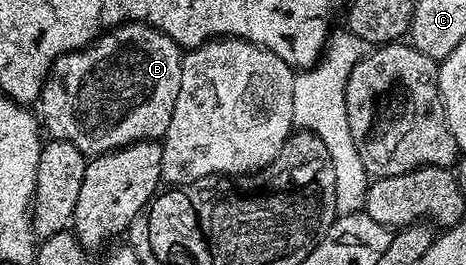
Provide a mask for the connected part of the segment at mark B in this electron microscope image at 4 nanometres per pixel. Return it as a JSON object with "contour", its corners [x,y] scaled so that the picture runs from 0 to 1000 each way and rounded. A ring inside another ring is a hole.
{"contour":[[[275,79],[268,94],[251,94],[245,109],[232,109],[208,155],[191,166],[180,185],[161,185],[157,200],[139,200],[116,230],[116,253],[107,264],[107,287],[99,294],[90,325],[86,400],[86,472],[109,521],[155,540],[180,581],[187,600],[212,592],[225,577],[247,577],[264,562],[268,547],[288,547],[294,532],[328,532],[354,517],[361,494],[361,464],[369,464],[369,404],[378,404],[378,358],[386,358],[386,253],[391,249],[393,189],[361,132],[352,132],[335,102],[313,94],[305,79]]]}

